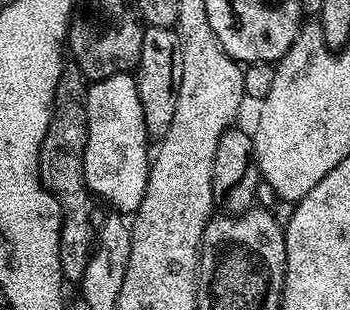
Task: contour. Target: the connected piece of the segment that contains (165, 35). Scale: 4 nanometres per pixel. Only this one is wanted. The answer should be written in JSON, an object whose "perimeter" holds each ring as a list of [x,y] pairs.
{"perimeter":[[[146,26],[143,36],[143,52],[135,71],[139,100],[143,104],[143,120],[147,124],[150,139],[160,140],[167,136],[171,120],[175,120],[175,104],[183,76],[183,52],[181,36],[173,28]]]}

